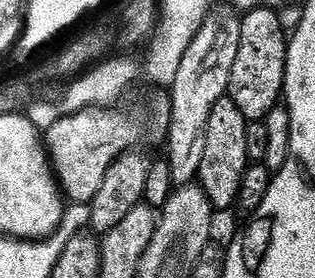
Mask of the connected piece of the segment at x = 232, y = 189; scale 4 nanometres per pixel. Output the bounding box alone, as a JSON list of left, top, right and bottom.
[196,97,250,212]

